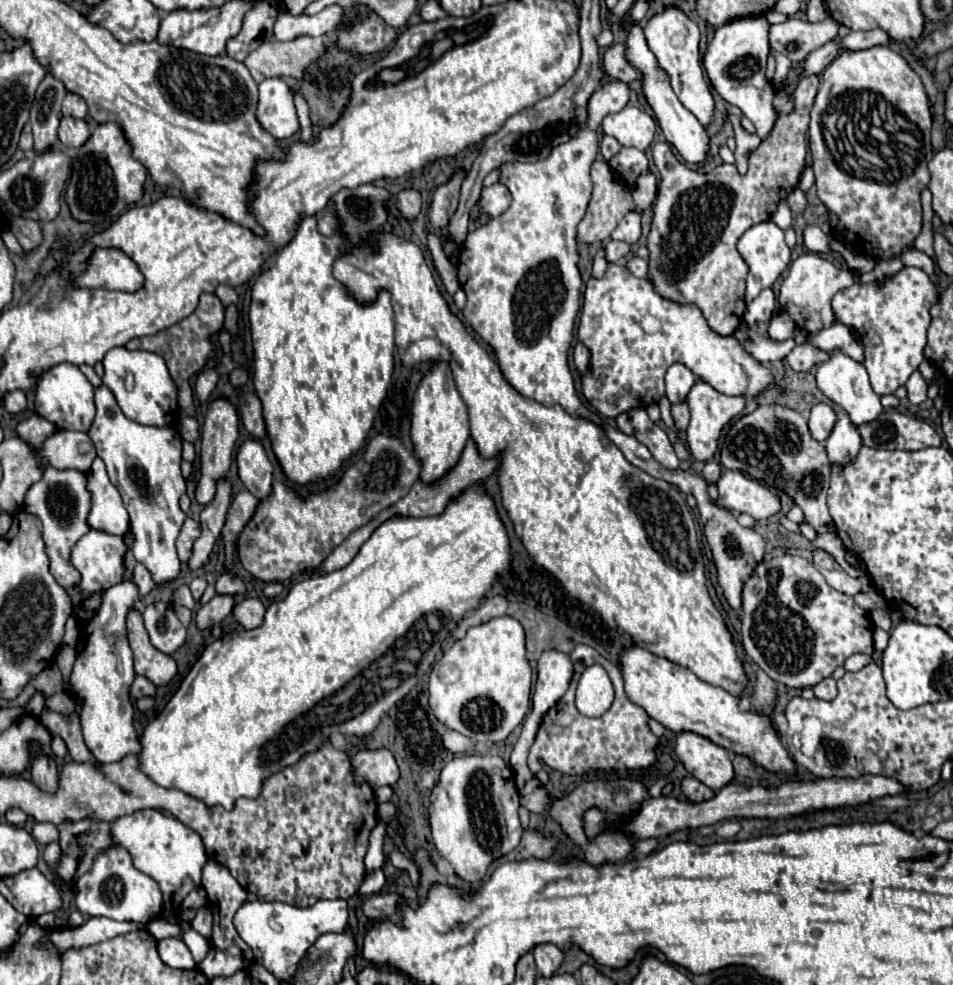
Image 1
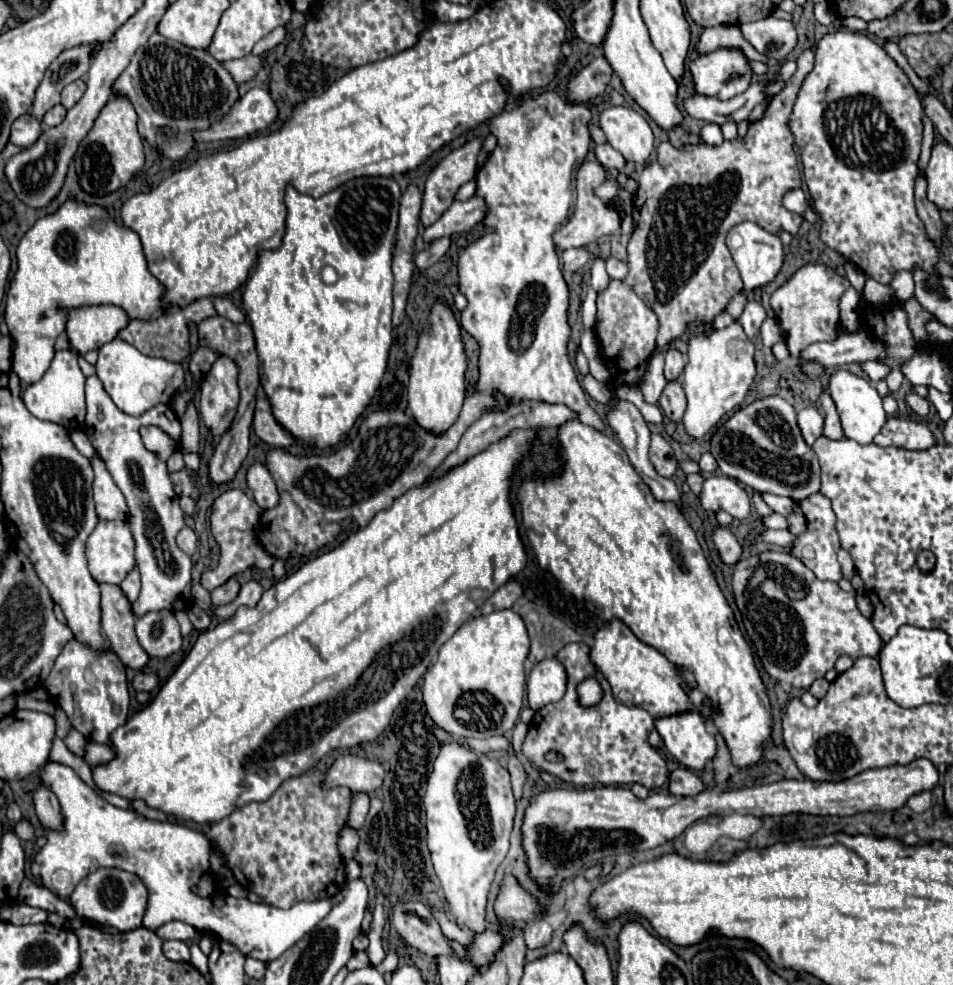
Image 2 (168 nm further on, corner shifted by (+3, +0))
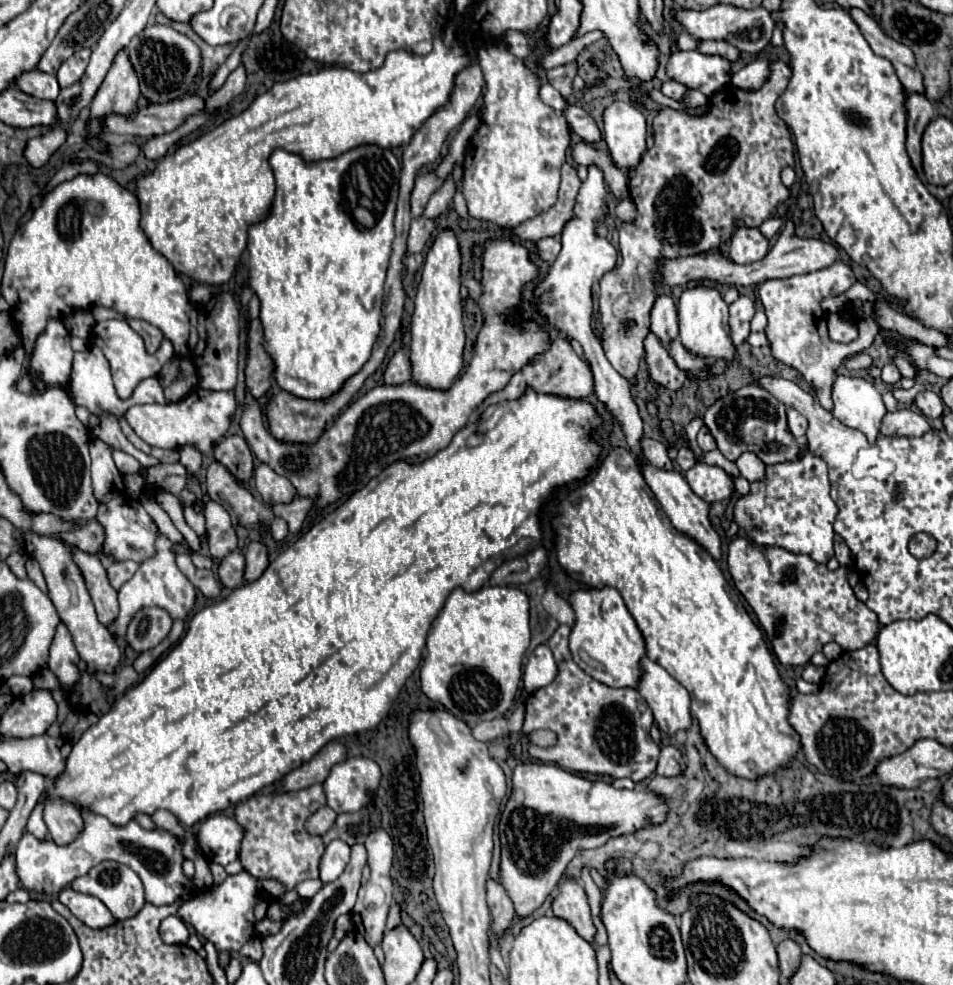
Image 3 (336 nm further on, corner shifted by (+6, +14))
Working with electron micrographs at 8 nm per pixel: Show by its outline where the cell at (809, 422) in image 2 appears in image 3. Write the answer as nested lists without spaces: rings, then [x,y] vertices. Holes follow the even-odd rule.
[[[788,408],[786,416],[788,416],[788,430],[790,430],[790,434],[794,438],[802,438],[806,434],[806,428],[808,428],[806,418],[802,418],[802,414],[798,414],[794,408]]]

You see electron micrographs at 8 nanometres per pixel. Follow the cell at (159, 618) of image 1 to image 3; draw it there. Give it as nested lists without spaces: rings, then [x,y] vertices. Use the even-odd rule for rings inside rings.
[[[142,608],[128,624],[126,642],[134,652],[146,652],[158,646],[170,632],[172,618],[162,608]]]

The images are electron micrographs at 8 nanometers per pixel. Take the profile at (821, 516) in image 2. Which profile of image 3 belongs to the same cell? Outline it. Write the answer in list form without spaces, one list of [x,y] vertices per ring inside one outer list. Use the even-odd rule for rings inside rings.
[[[802,444],[802,454],[794,462],[768,464],[764,480],[750,482],[750,492],[734,504],[734,522],[760,546],[780,546],[794,554],[808,554],[814,562],[826,564],[834,556],[834,518],[838,506],[830,498],[826,462]]]

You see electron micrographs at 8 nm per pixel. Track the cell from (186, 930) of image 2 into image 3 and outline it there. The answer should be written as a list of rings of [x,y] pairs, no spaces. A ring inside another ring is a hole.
[[[242,870],[240,874],[228,876],[222,884],[212,886],[210,890],[186,900],[180,906],[178,916],[184,922],[192,924],[200,936],[210,940],[218,948],[222,968],[226,968],[226,962],[230,960],[230,952],[242,948],[252,938],[254,924],[256,924],[254,906],[258,904],[260,898],[262,898],[262,892],[258,890],[258,878],[254,878],[250,872]]]

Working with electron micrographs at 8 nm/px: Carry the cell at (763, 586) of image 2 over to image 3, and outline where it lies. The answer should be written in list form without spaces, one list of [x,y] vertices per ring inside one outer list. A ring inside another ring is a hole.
[[[748,538],[732,540],[728,546],[726,560],[728,560],[728,568],[730,568],[736,588],[746,598],[746,602],[752,606],[760,626],[764,628],[764,632],[782,664],[804,666],[812,658],[812,654],[820,652],[822,646],[828,642],[836,642],[844,650],[858,650],[858,648],[874,642],[874,638],[880,630],[880,622],[878,622],[876,614],[854,596],[854,592],[848,584],[848,578],[846,578],[846,574],[848,574],[846,566],[840,566],[838,570],[832,572],[826,568],[826,564],[818,564],[806,554],[792,554],[778,546],[758,546],[754,542],[750,542]]]

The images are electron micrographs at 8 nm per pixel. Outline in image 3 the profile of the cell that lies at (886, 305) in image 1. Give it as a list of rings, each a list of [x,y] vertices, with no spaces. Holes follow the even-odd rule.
[[[888,364],[888,366],[882,368],[882,380],[884,380],[888,386],[896,384],[900,378],[902,378],[902,376],[900,376],[900,370],[898,370],[894,364]]]

